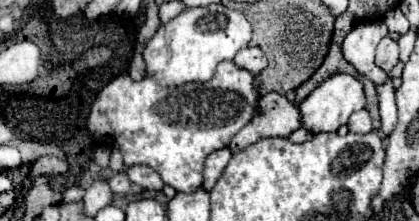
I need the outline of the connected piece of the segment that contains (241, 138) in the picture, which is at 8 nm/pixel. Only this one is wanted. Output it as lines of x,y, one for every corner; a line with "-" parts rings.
269,92
261,98
261,108
263,108
263,114
253,118
249,126
245,126
241,132
233,136
229,146
231,152
243,150
261,138
289,136
299,128
299,122
301,122
299,106
293,104
287,96

